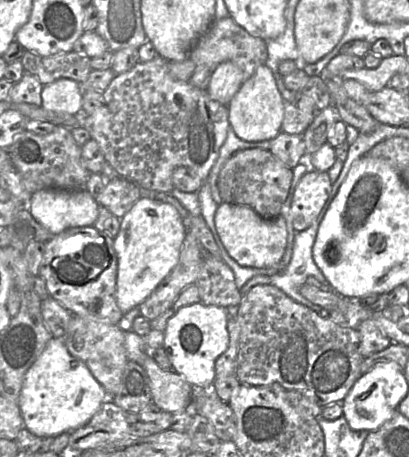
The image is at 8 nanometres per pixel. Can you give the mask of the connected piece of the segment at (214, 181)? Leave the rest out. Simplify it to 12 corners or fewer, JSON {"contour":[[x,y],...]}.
{"contour":[[229,128],[219,156],[207,179],[212,197],[223,203],[218,177],[224,163],[236,151],[262,148],[270,150],[270,140],[244,141]]}

